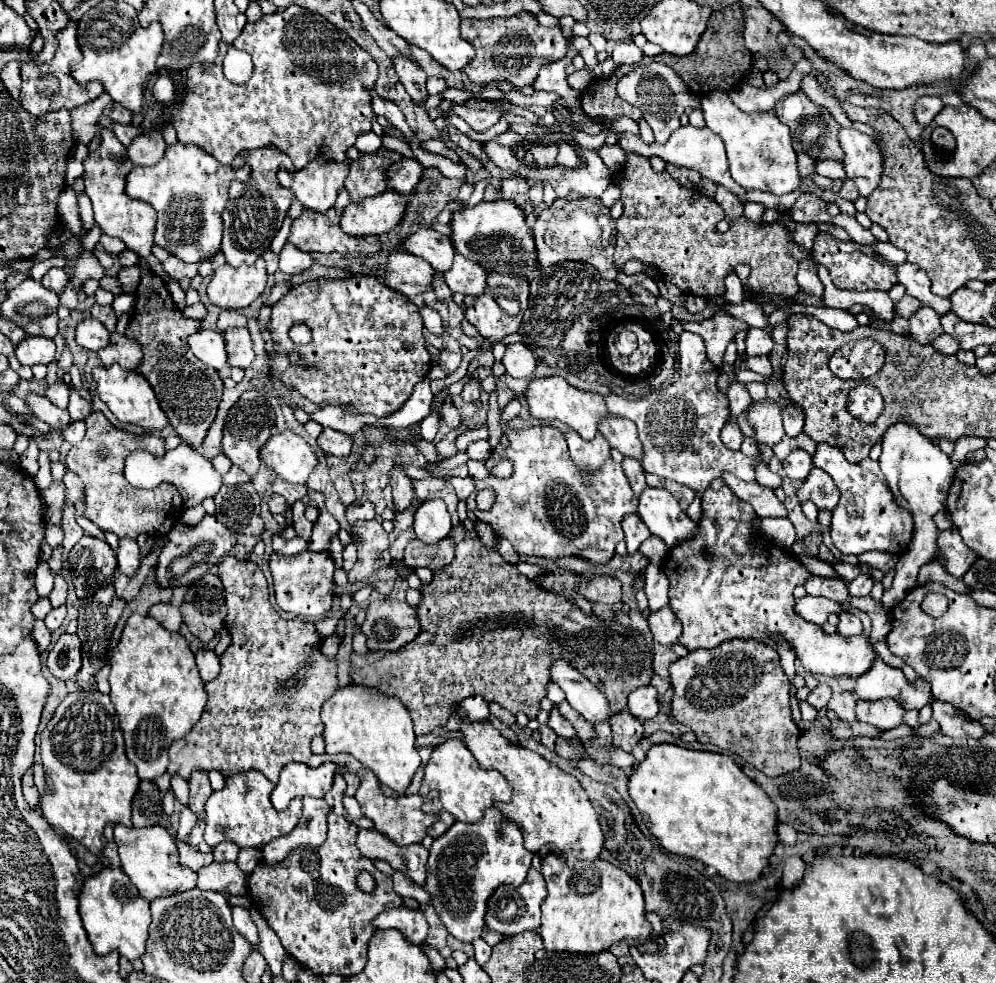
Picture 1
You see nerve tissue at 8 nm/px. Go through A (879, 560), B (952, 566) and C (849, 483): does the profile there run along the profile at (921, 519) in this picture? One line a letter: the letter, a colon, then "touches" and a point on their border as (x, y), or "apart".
A: touches (896, 562)
B: touches (936, 541)
C: touches (903, 508)

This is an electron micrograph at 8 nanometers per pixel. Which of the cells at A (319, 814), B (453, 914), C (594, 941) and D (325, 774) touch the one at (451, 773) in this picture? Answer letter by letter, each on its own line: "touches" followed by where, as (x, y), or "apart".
A: apart
B: touches (475, 821)
C: apart
D: apart

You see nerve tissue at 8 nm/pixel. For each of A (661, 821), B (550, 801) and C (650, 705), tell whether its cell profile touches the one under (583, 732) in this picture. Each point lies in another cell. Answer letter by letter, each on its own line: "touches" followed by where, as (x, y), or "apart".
A: apart
B: apart
C: apart

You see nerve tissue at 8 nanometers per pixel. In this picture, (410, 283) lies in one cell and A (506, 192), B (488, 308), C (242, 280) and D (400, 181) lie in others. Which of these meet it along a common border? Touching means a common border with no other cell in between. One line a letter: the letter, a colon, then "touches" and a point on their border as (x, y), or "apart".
A: apart
B: apart
C: apart
D: apart

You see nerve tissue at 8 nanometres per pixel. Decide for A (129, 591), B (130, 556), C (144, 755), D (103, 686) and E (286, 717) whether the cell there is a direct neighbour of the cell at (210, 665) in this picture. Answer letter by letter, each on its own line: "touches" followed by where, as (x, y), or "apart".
A: apart
B: apart
C: touches (198, 669)
D: apart
E: touches (218, 672)

